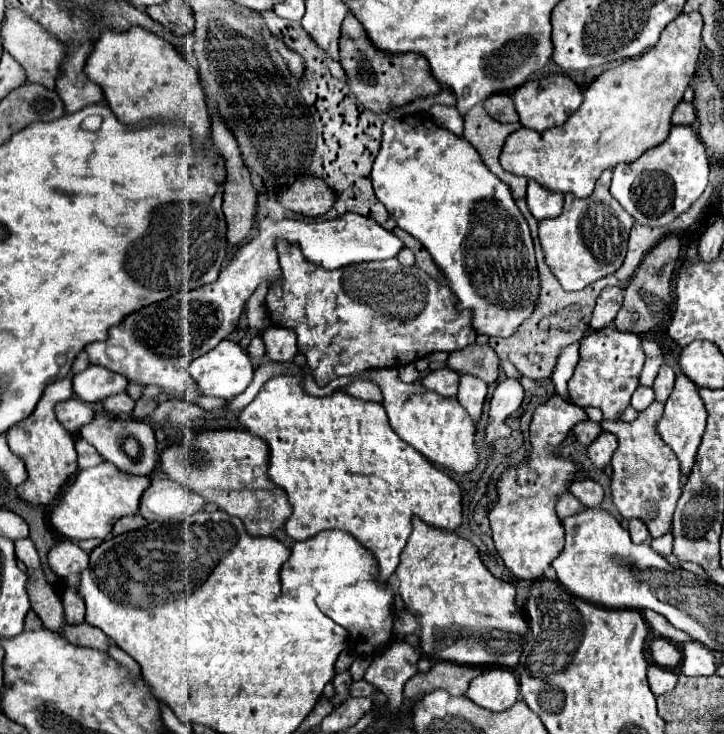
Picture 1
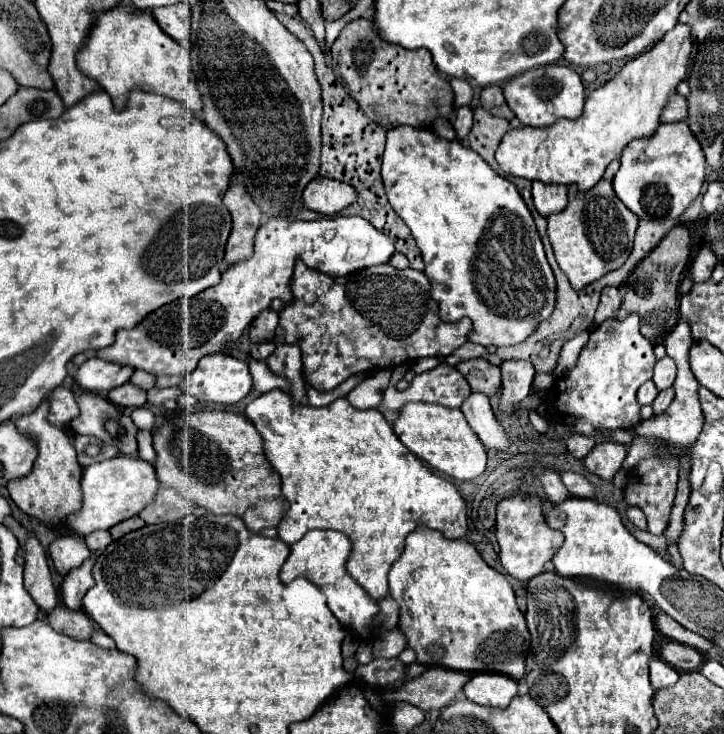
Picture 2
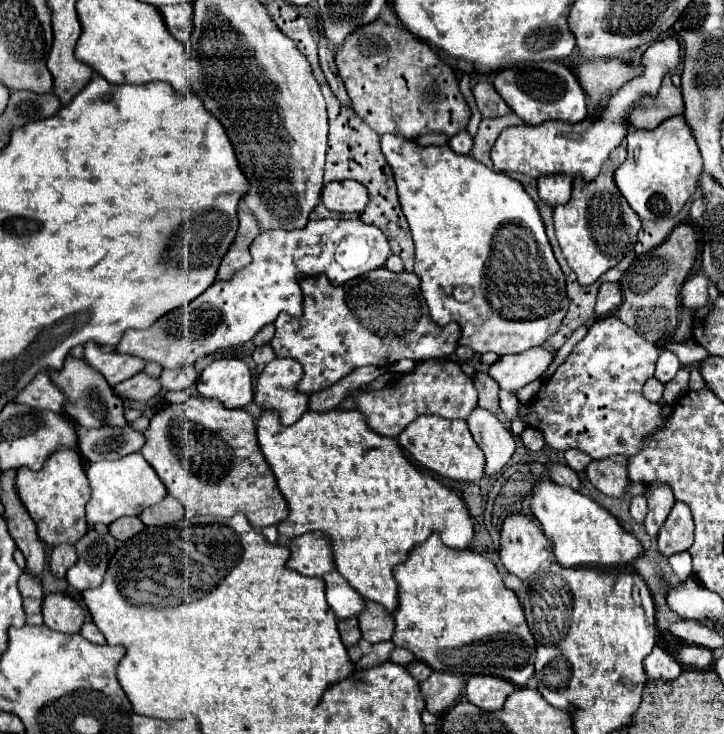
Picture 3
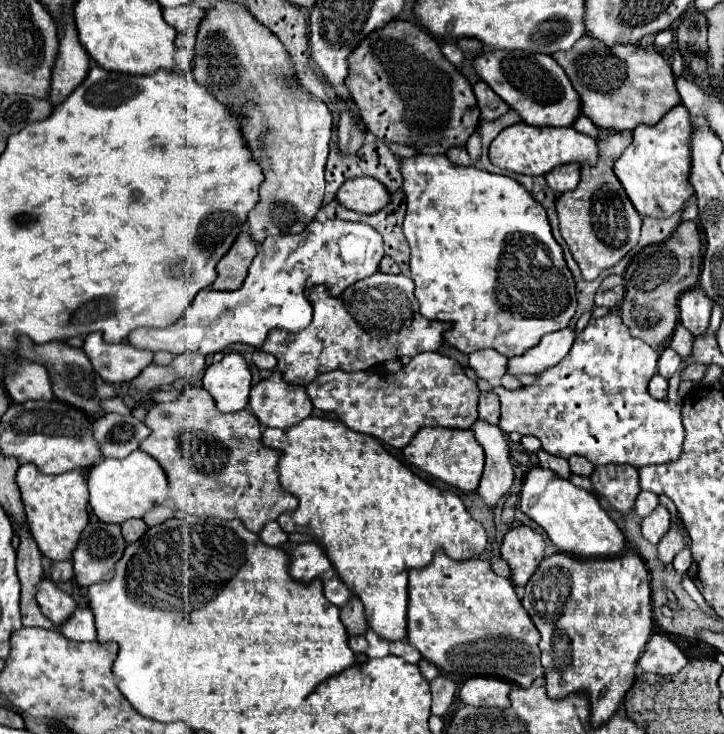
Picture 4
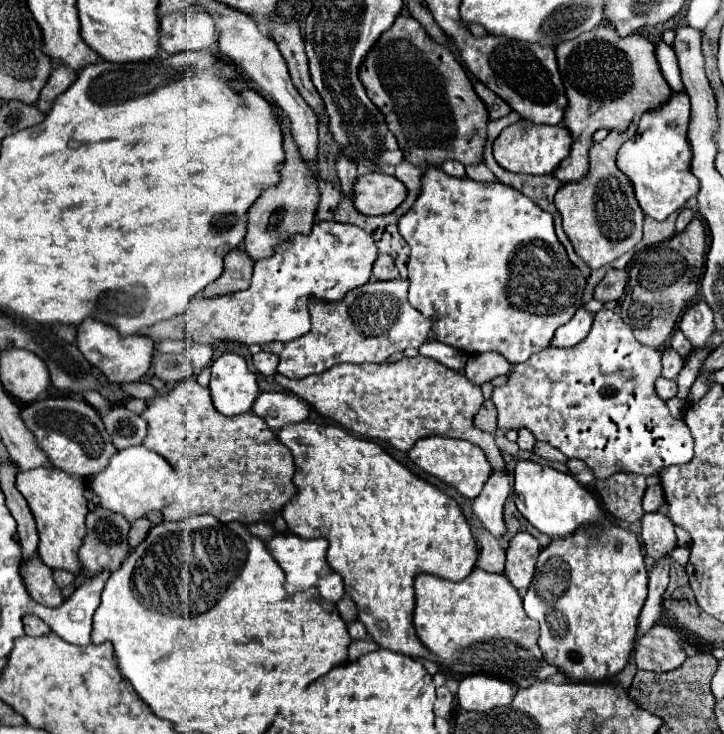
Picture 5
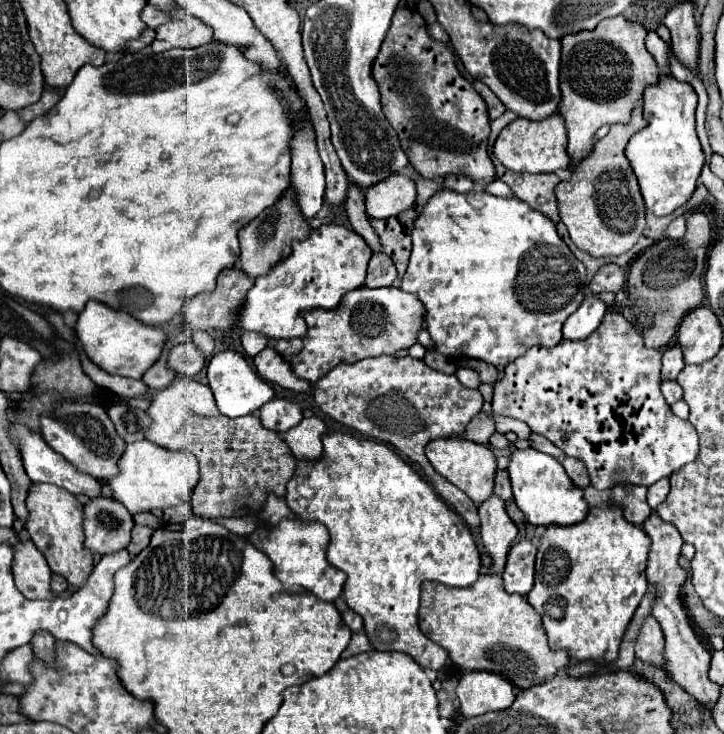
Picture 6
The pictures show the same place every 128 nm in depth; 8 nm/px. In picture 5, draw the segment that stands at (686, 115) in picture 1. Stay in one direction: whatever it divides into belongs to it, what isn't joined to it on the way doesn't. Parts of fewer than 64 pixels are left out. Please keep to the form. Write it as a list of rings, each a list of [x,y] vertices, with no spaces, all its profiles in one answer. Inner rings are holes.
[[[608,22],[592,32],[584,32],[584,36],[578,36],[576,40],[558,44],[556,58],[568,98],[564,124],[574,142],[570,154],[560,162],[554,176],[562,182],[574,182],[588,172],[588,150],[596,130],[626,130],[630,122],[636,122],[646,110],[666,102],[672,90],[660,72],[654,44],[640,34],[622,38]]]

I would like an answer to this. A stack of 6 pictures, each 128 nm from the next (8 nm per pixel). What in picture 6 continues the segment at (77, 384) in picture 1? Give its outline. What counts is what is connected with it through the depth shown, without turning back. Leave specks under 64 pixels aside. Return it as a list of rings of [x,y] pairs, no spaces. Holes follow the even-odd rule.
[[[90,300],[80,312],[76,336],[92,364],[106,370],[108,374],[118,374],[126,378],[142,378],[144,372],[160,358],[166,342],[164,330],[156,326],[146,326],[132,318],[128,312],[114,308],[110,310],[106,304],[100,304],[96,300]]]

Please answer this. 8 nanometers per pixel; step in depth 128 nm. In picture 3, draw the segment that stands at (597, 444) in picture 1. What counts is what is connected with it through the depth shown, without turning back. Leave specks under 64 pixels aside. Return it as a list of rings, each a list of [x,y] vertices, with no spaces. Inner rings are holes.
[[[624,456],[592,460],[586,468],[586,476],[602,494],[612,498],[624,498],[630,484],[626,462],[628,460]]]

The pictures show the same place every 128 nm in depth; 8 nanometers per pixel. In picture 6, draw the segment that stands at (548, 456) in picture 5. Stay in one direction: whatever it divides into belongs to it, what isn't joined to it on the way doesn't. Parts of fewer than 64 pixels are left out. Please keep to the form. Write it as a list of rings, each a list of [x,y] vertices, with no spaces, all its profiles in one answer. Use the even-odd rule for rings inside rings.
[[[530,434],[530,446],[532,448],[536,448],[536,450],[540,450],[540,452],[546,452],[546,454],[550,454],[550,456],[556,456],[558,460],[562,460],[564,458],[564,452],[560,450],[560,448],[556,448],[548,438],[544,438],[544,436],[540,436],[540,434]]]

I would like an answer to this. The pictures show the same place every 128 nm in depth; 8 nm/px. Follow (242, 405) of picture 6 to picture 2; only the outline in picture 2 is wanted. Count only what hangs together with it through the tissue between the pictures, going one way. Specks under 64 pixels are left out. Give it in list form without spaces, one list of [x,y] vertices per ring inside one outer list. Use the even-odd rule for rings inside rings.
[[[210,354],[198,362],[198,368],[188,374],[182,384],[182,390],[200,402],[236,404],[252,390],[252,376],[244,360],[226,354]]]

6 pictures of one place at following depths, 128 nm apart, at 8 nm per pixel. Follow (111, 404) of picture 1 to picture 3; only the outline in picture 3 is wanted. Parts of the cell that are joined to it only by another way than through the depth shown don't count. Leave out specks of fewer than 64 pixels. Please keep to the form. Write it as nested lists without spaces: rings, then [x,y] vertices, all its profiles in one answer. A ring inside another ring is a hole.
[[[138,372],[130,380],[124,380],[114,386],[114,392],[122,398],[130,400],[150,400],[160,392],[160,378],[152,378],[146,372]]]

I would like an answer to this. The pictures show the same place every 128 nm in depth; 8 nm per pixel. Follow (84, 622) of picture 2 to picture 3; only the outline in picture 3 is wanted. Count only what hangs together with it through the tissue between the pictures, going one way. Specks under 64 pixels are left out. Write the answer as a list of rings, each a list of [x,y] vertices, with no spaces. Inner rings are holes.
[[[62,592],[44,596],[42,614],[44,614],[44,624],[56,632],[74,634],[84,624],[82,606],[72,596]]]

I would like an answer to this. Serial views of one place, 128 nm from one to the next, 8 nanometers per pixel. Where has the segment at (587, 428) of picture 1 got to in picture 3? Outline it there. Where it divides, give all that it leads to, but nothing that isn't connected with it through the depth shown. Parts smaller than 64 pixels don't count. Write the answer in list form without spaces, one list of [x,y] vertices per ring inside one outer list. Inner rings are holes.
[[[568,450],[568,452],[564,454],[564,458],[566,458],[566,464],[568,464],[574,472],[584,472],[584,468],[592,462],[592,458],[590,458],[588,454],[580,452],[580,450]]]

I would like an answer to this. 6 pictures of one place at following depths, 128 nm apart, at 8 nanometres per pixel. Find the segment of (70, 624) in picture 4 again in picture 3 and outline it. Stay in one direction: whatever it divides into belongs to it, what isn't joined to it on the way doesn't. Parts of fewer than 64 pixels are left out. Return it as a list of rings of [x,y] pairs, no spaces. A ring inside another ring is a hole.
[[[86,620],[86,622],[84,622],[84,626],[80,628],[80,634],[82,634],[86,640],[94,642],[94,644],[106,644],[102,632],[96,628],[96,624],[94,624],[92,620]]]

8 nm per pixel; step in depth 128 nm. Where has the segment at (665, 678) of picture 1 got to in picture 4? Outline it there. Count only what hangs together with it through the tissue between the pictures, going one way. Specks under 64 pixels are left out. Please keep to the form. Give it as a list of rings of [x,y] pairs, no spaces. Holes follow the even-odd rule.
[[[656,632],[648,640],[638,666],[644,672],[654,672],[660,676],[668,676],[674,672],[680,672],[688,664],[686,654],[680,650],[676,642],[672,642],[666,634]]]

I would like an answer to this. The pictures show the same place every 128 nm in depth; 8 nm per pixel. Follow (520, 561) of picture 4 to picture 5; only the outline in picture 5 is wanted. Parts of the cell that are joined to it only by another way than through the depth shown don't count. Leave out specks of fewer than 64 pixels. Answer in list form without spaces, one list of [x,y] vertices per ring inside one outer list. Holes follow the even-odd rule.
[[[518,532],[506,550],[506,578],[514,588],[528,588],[534,576],[536,560],[540,554],[540,544],[528,532]]]

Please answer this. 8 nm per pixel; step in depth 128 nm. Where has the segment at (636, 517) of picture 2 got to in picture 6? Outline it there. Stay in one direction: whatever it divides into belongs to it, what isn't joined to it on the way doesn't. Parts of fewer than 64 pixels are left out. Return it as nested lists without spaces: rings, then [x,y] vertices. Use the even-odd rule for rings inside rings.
[[[668,478],[658,480],[656,484],[652,484],[652,486],[648,488],[648,504],[650,504],[652,508],[656,508],[658,504],[662,504],[662,502],[666,500],[668,492],[670,492],[670,482],[668,482]]]

